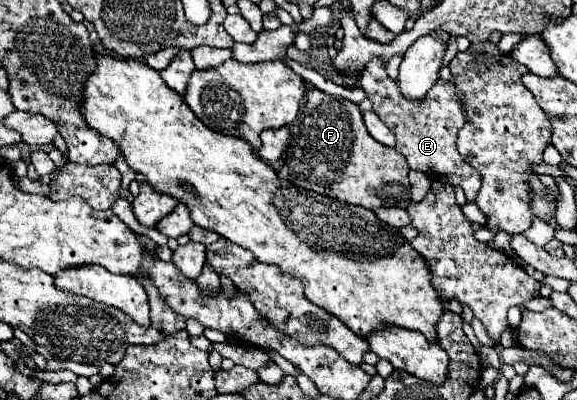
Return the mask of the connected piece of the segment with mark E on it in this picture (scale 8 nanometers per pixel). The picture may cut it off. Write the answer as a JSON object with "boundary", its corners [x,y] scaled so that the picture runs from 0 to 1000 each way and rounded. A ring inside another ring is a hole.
{"boundary":[[[640,155],[633,180],[626,180],[622,215],[646,255],[646,280],[674,315],[674,325],[688,345],[688,375],[705,395],[712,425],[730,425],[750,450],[799,465],[809,500],[823,505],[827,475],[834,465],[834,440],[799,395],[789,370],[792,330],[802,320],[806,300],[799,285],[799,255],[789,240],[789,210],[761,200],[744,235],[730,255],[709,255],[698,245],[685,200],[667,185],[667,165],[660,155]]]}

